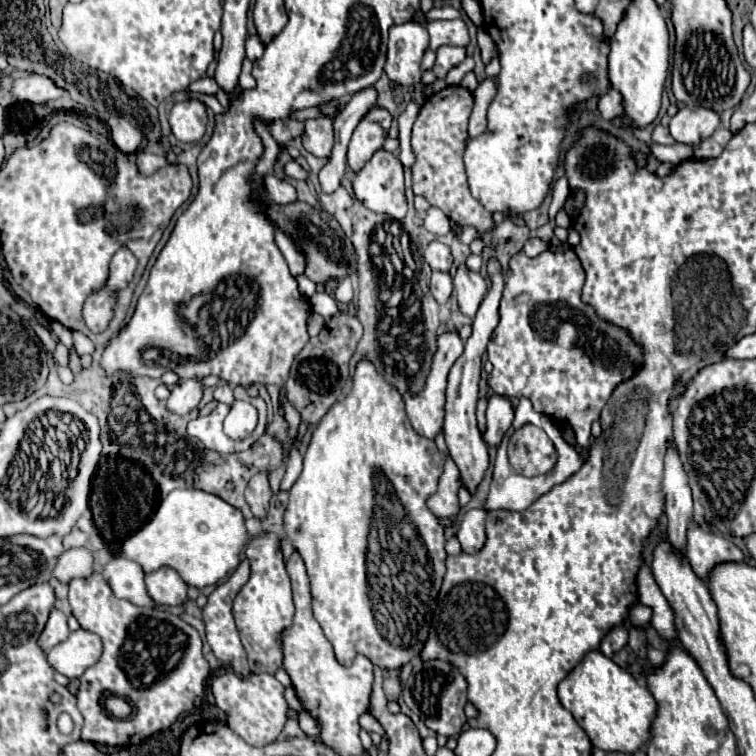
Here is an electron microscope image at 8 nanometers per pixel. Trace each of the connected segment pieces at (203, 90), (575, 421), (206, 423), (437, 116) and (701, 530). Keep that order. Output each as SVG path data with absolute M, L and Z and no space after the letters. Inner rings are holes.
M201 78L201 80L193 82L193 84L189 86L189 90L191 90L191 92L197 92L197 94L209 94L209 96L215 96L219 88L217 88L217 84L215 84L213 78Z
M573 248L565 252L545 250L537 258L529 258L519 252L511 258L511 272L507 274L507 284L499 308L501 320L499 326L493 330L493 336L487 346L487 356L493 364L493 370L487 374L487 384L499 396L529 398L533 410L547 414L555 422L569 422L577 434L577 444L589 450L591 424L599 420L599 414L611 398L611 392L621 382L633 378L641 370L645 354L625 328L609 324L605 320L597 320L597 316L593 316L595 310L589 304L581 302L583 282L585 270ZM573 312L581 312L581 316L585 316L585 320L589 320L593 328L605 328L605 332L613 336L613 344L617 344L617 364L597 364L597 360L589 360L589 352L585 352L585 348L577 348L577 320L573 320Z
M237 386L235 388L235 400L245 400L249 404L253 404L259 412L259 424L255 428L255 432L243 440L231 440L225 432L223 432L223 420L229 414L231 406L227 404L217 404L217 408L207 414L207 416L197 416L195 420L191 420L187 424L187 434L197 438L207 450L213 450L217 454L233 454L233 452L241 452L247 450L263 432L265 432L265 420L267 420L267 408L263 398L251 398L247 396L247 392Z
M447 86L425 100L413 124L411 150L415 154L415 162L411 166L411 182L413 194L421 194L423 198L427 198L431 206L441 208L455 224L477 228L477 234L481 238L495 228L495 222L493 214L471 196L467 186L463 152L469 140L467 120L471 116L471 108L473 94L463 86Z
M691 520L687 530L687 548L689 562L693 564L693 572L705 580L709 568L721 560L737 560L743 562L743 552L725 536L711 532L705 526L699 526Z

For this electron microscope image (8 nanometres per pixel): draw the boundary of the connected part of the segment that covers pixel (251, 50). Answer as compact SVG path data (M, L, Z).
M249 36L249 38L247 38L247 58L249 58L251 62L255 62L255 60L259 60L261 56L263 56L263 46L261 46L259 38L257 38L257 36Z

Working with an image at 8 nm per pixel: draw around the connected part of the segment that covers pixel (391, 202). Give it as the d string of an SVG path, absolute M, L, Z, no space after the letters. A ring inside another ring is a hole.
M385 150L375 152L373 158L369 160L369 164L365 164L365 168L355 174L353 188L355 188L357 200L361 200L361 204L365 208L369 208L371 212L387 214L387 216L391 216L395 220L401 220L405 216L405 212L407 212L405 188L403 188L403 166L397 160L397 156L391 154L391 152L385 152Z

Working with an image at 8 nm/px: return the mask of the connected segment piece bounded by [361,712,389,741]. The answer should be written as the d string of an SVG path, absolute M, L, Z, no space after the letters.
M367 712L363 718L361 718L361 726L363 726L365 730L369 730L369 732L380 734L382 738L385 738L387 741L389 741L381 724L379 724L379 722L377 722L377 720L375 720L375 718L369 714L369 712Z

